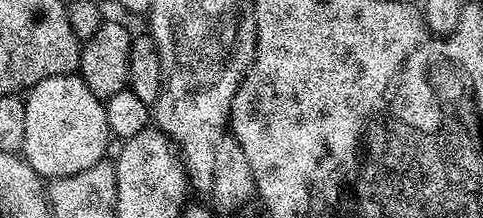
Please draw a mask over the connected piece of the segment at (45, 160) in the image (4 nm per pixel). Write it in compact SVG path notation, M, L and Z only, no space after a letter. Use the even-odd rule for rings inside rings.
M80 75L47 78L28 89L24 101L25 137L21 152L38 176L58 180L106 159L105 147L111 143L111 137L105 106L98 96L91 94Z

